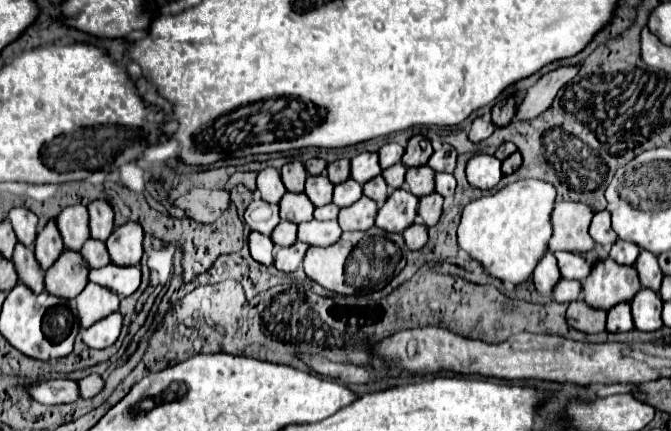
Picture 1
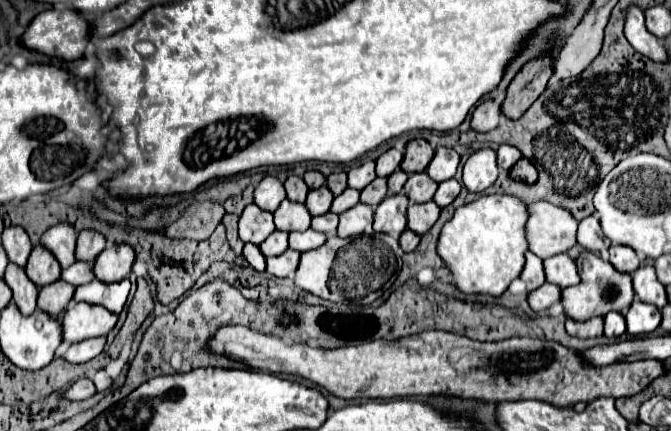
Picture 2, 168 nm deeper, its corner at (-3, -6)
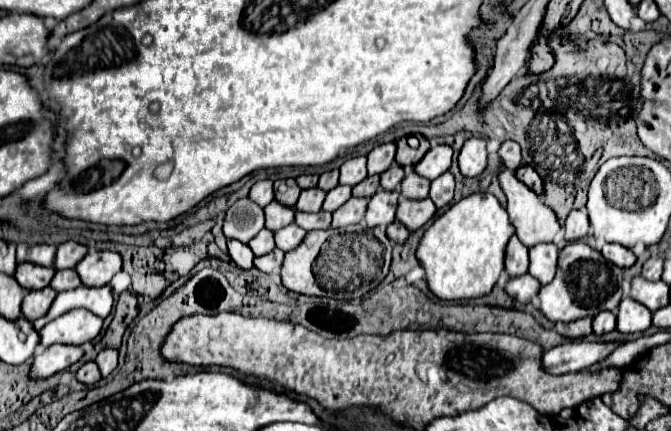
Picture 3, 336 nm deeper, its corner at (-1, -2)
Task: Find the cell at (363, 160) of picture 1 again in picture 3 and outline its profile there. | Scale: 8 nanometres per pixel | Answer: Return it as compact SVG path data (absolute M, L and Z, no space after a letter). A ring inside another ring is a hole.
M353 157L341 165L341 185L357 185L367 177L367 159L365 157Z

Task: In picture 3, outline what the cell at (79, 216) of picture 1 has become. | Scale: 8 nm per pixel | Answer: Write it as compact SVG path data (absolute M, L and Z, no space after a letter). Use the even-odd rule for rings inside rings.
M19 243L17 245L17 263L31 261L31 263L37 263L43 267L53 267L55 265L55 251L57 251L55 243L37 243L37 245Z

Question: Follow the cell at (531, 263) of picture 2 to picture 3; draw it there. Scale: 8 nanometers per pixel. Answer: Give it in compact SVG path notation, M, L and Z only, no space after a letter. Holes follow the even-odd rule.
M511 239L507 245L507 255L505 255L505 271L515 277L515 275L525 275L529 271L529 249L519 243L519 239Z

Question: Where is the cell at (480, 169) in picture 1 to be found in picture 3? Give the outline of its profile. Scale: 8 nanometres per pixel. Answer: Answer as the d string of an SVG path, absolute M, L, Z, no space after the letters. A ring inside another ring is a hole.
M471 137L465 141L459 153L459 169L463 177L477 177L487 167L487 147L485 139Z

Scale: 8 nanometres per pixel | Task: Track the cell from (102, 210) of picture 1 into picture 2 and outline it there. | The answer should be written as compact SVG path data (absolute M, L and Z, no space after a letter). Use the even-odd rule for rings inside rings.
M81 231L75 245L77 261L93 261L105 249L105 237L97 231Z

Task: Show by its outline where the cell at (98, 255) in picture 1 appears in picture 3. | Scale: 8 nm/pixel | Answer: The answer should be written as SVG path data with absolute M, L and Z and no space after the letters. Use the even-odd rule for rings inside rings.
M63 269L63 271L57 271L55 277L51 279L51 287L57 289L57 291L67 291L67 289L75 289L81 285L81 279L77 275L75 269Z

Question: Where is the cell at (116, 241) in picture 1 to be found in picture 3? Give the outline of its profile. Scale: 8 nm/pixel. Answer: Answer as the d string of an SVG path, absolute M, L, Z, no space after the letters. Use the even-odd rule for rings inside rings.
M91 251L75 267L83 285L101 287L111 281L115 273L121 271L121 255L115 251Z

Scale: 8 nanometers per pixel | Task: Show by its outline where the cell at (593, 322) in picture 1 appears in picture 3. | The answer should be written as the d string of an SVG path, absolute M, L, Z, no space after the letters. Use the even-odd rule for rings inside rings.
M577 319L577 321L571 321L571 323L555 323L555 329L563 337L569 337L569 339L579 339L579 337L593 333L591 319Z

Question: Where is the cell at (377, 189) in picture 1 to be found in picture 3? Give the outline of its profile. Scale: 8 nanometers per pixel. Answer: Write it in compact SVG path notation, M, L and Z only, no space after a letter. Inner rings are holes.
M373 175L373 177L367 177L363 179L363 183L355 185L353 187L353 195L355 197L365 197L365 199L371 199L379 189L379 175Z

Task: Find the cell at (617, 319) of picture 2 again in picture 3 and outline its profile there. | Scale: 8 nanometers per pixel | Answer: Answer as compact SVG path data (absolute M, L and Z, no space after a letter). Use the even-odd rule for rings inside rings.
M601 311L601 313L593 319L593 333L595 333L595 335L609 333L609 331L615 329L615 325L617 325L615 313L611 313L611 311Z

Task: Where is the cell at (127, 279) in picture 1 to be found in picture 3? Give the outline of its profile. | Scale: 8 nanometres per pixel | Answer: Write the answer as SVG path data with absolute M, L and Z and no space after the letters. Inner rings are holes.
M81 285L77 289L71 289L71 291L63 291L55 297L51 309L47 311L47 315L39 317L33 321L33 327L39 331L43 325L47 325L49 321L57 319L59 315L71 311L71 309L89 309L93 311L95 315L99 317L107 317L113 309L113 291L111 291L111 285L103 285L103 287L87 287L87 285Z

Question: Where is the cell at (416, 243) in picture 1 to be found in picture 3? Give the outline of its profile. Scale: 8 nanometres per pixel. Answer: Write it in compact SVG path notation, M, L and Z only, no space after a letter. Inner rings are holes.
M393 221L393 223L387 227L387 237L389 237L393 243L405 243L407 237L409 237L409 231L407 231L407 227L403 227L399 221Z

